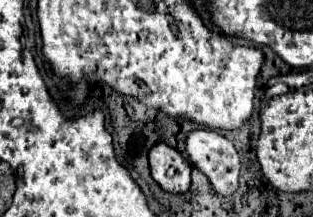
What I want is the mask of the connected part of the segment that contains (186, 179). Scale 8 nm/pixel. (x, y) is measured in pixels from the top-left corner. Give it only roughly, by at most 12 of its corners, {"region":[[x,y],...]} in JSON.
{"region":[[157,143],[149,151],[151,177],[167,193],[187,193],[191,165]]}

